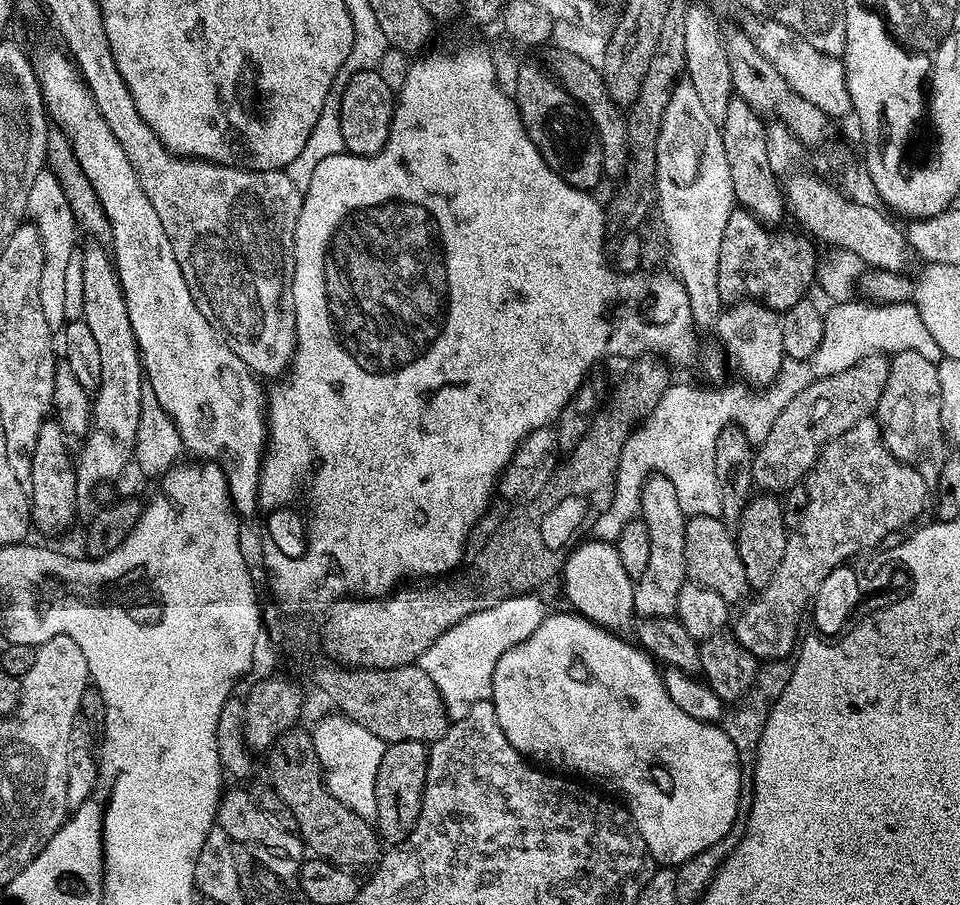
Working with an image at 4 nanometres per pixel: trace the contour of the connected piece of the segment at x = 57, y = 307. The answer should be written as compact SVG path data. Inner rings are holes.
M48 168L40 170L30 186L30 195L27 198L27 217L31 220L42 238L43 270L41 273L41 288L38 294L41 297L42 314L45 315L46 326L53 334L59 333L67 319L65 309L65 271L70 257L77 249L76 230L78 223L67 202L63 188L55 173Z

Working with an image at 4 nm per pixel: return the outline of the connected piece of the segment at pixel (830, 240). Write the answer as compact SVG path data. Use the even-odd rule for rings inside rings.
M792 174L786 180L786 204L796 215L799 227L810 233L817 241L825 240L833 249L853 251L872 270L903 273L910 257L907 235L895 224L895 219L887 220L879 207L859 205L848 200L839 187L827 184L816 176Z

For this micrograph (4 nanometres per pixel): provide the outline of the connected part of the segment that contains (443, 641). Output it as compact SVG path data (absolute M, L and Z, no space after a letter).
M539 595L508 596L486 610L478 610L435 640L421 654L418 666L434 682L449 717L459 718L468 713L474 702L492 699L492 679L498 658L518 642L526 642L544 620L546 609Z

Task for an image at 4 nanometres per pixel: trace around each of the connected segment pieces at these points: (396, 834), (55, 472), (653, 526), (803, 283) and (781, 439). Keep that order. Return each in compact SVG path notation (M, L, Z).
M407 740L387 745L382 754L382 766L378 766L376 779L376 820L374 827L381 841L395 846L401 844L414 830L418 814L422 810L422 798L426 786L429 745L422 740Z
M55 418L44 421L42 430L38 430L38 442L34 442L34 458L30 462L30 482L32 490L30 499L32 502L32 527L38 533L45 532L48 536L56 536L64 532L76 520L76 470L74 467L74 456L70 453L70 445L64 438L62 426Z
M651 475L645 479L644 487L640 496L639 519L646 526L646 534L650 536L650 558L642 578L635 580L634 606L635 615L640 618L672 618L676 615L678 606L678 594L682 586L689 579L688 567L686 566L686 515L678 504L674 484L662 475Z
M741 206L733 207L730 218L726 218L722 247L718 249L718 294L725 305L731 306L749 300L765 304L773 312L782 314L787 308L794 306L794 302L809 295L808 287L812 288L816 280L818 263L818 255L816 256L816 250L812 246L813 241L799 231L776 231L780 230L773 230L760 223L747 209Z
M887 355L864 356L849 369L832 377L822 377L794 395L775 418L766 440L755 449L753 485L764 494L781 494L799 480L801 483L815 466L822 448L877 411L890 370L891 359Z

